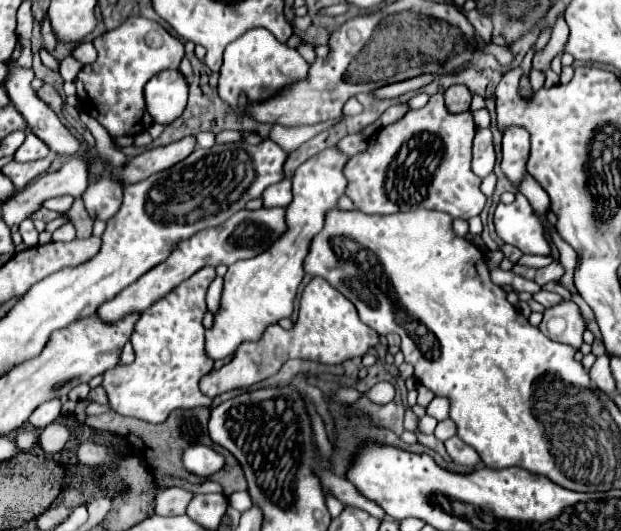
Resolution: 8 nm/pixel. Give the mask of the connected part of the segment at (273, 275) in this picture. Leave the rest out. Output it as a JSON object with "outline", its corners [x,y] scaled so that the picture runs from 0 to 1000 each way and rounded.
{"outline":[[[543,275],[523,279],[504,298],[491,301],[472,328],[472,380],[462,388],[459,418],[462,433],[449,452],[436,460],[417,482],[401,490],[385,490],[369,501],[362,516],[362,542],[356,561],[356,584],[346,591],[346,610],[333,621],[330,659],[340,678],[356,678],[385,655],[391,644],[414,644],[427,618],[446,610],[452,599],[469,599],[472,565],[478,542],[491,520],[491,486],[498,478],[501,448],[520,433],[523,403],[543,395],[543,380],[556,369],[559,335],[552,328],[562,294],[549,286]]]}

